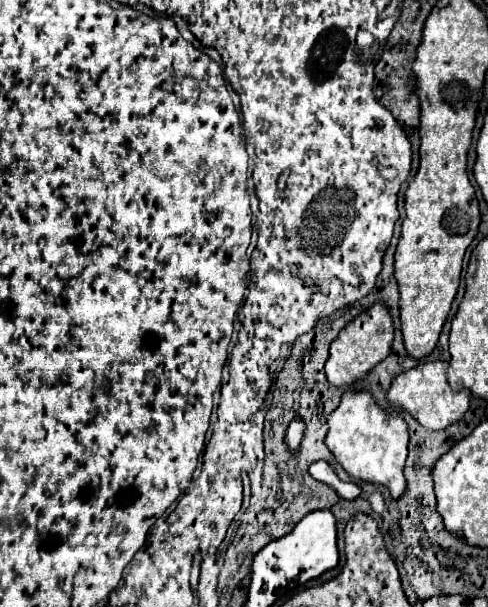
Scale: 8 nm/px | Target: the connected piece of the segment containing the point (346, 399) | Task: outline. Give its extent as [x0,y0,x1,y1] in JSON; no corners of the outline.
[326,391,408,499]

